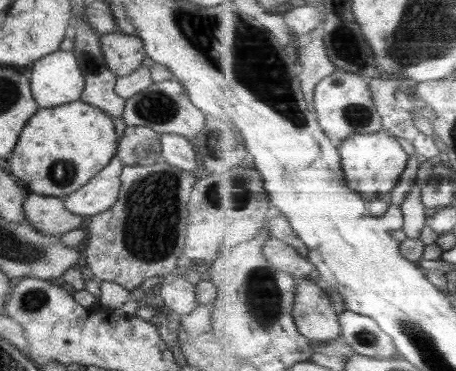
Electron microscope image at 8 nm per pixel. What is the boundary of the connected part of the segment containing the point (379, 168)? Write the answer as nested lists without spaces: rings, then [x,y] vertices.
[[[385,129],[369,135],[354,135],[339,147],[348,183],[355,191],[369,199],[388,200],[391,191],[399,185],[403,171],[409,163],[409,153],[395,136]]]

